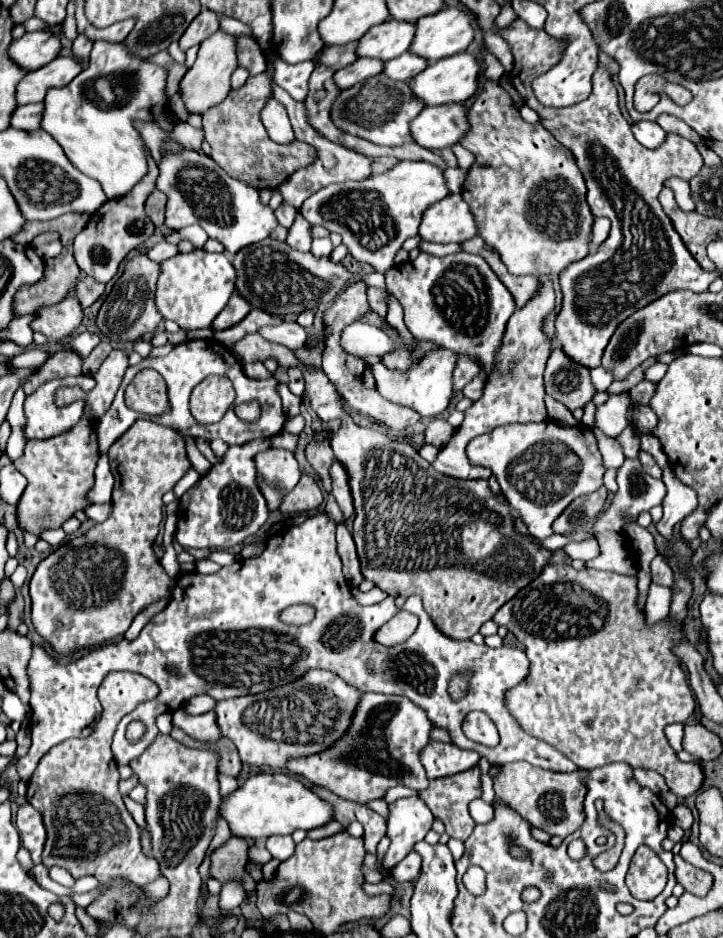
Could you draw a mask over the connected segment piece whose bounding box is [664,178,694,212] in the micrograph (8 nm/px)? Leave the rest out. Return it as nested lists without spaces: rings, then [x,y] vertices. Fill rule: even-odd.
[[[668,178],[668,180],[664,182],[664,186],[674,190],[676,202],[678,202],[678,206],[680,206],[684,212],[694,210],[692,198],[690,198],[690,182],[688,182],[688,180],[682,180],[682,178]]]

